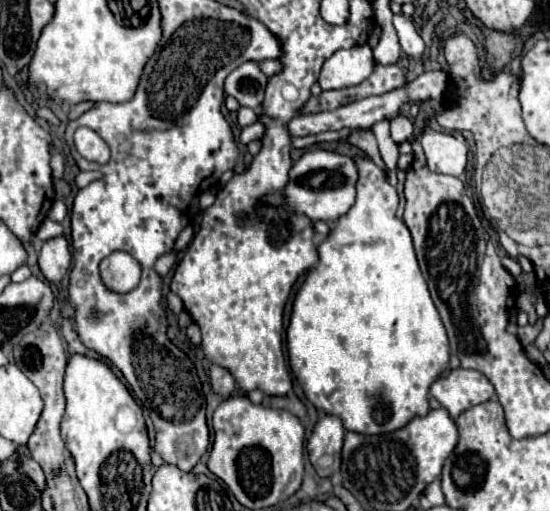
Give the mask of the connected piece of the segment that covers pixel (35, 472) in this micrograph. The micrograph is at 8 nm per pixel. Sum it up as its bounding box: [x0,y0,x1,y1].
[19,455,45,489]

